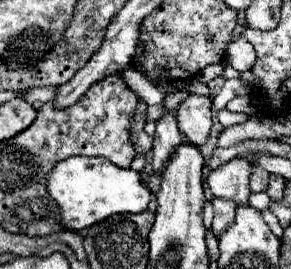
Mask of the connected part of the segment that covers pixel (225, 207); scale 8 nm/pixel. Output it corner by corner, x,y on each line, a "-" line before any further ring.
212,198
212,206
214,206
214,230
216,230
216,234
220,236
224,230
226,230
226,226
230,226
232,224
232,220
234,220
234,210
236,210
236,206
234,206
234,202
232,200
224,200
224,198

